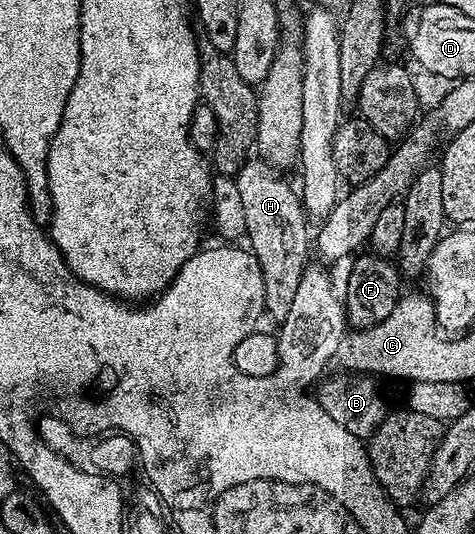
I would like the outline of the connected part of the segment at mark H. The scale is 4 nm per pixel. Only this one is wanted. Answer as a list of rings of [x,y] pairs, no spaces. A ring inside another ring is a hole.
[[[261,158],[247,159],[243,168],[238,171],[236,183],[240,190],[240,198],[246,207],[246,236],[249,251],[251,251],[260,266],[261,276],[264,278],[264,302],[263,311],[265,315],[280,324],[288,316],[288,311],[292,308],[293,299],[296,298],[296,290],[300,286],[300,278],[307,267],[306,255],[312,252],[311,237],[306,237],[306,224],[308,217],[306,209],[302,207],[299,193],[285,180],[283,173],[279,169],[271,168],[265,160]]]

